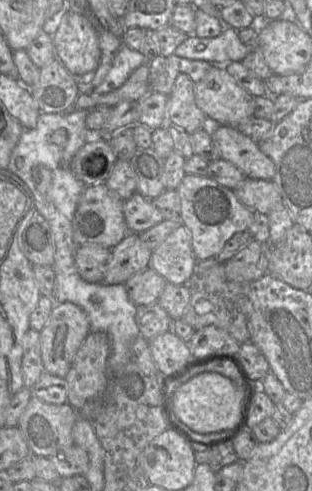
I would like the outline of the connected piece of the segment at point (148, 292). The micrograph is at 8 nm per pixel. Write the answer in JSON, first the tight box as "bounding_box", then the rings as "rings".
{"bounding_box":[125,268,167,306],"rings":[[[146,268],[125,283],[128,298],[136,306],[146,306],[157,303],[167,281],[151,268]]]}

